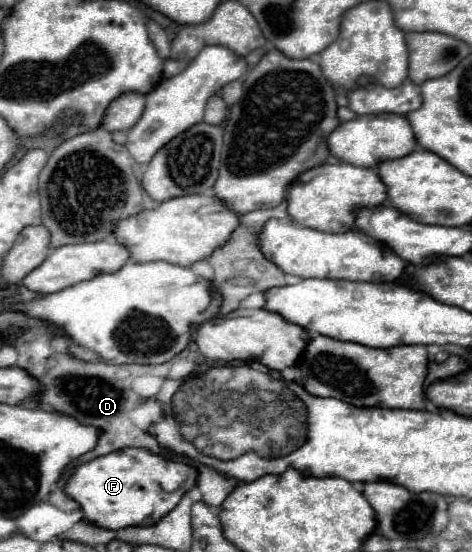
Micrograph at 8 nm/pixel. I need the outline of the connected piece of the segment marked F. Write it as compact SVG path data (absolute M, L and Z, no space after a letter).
M128 447L76 467L74 475L66 483L66 493L80 503L86 521L94 521L98 527L118 529L156 523L162 515L174 509L178 503L178 491L188 493L192 487L196 487L196 481L196 467L166 459L146 449Z

